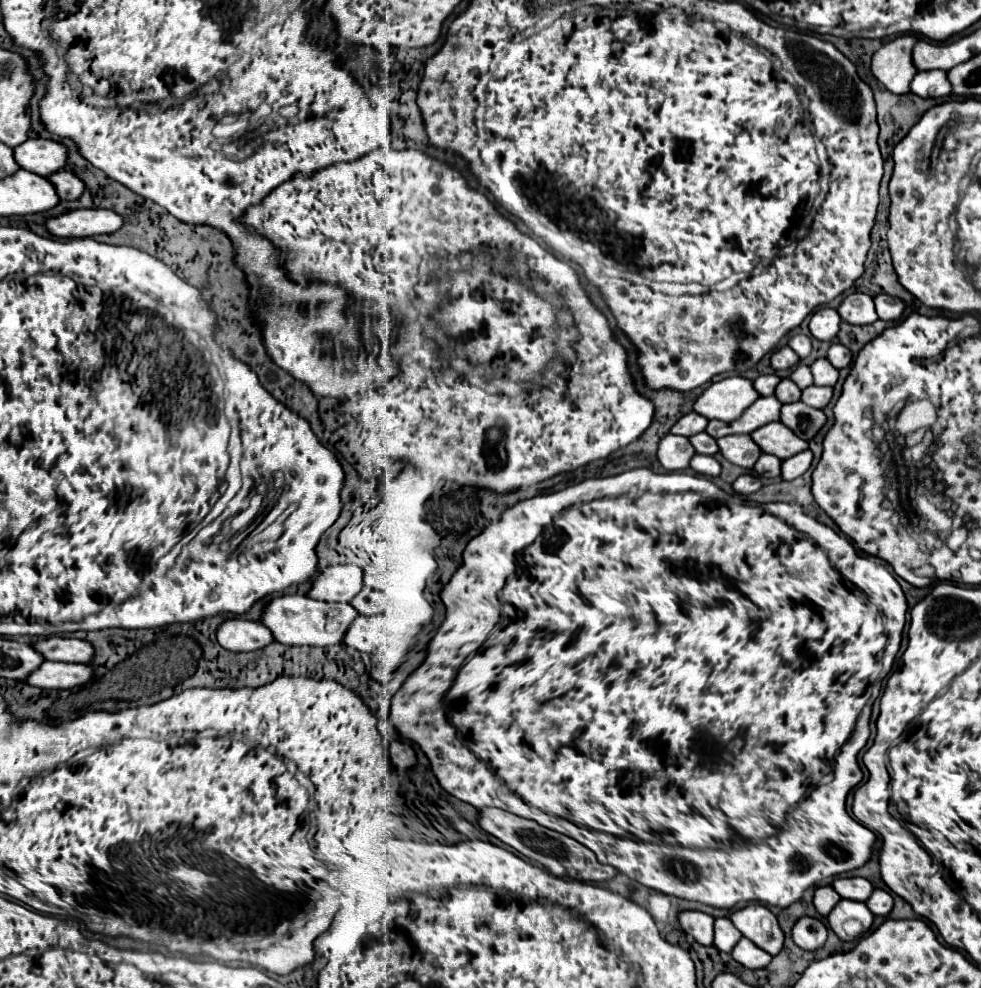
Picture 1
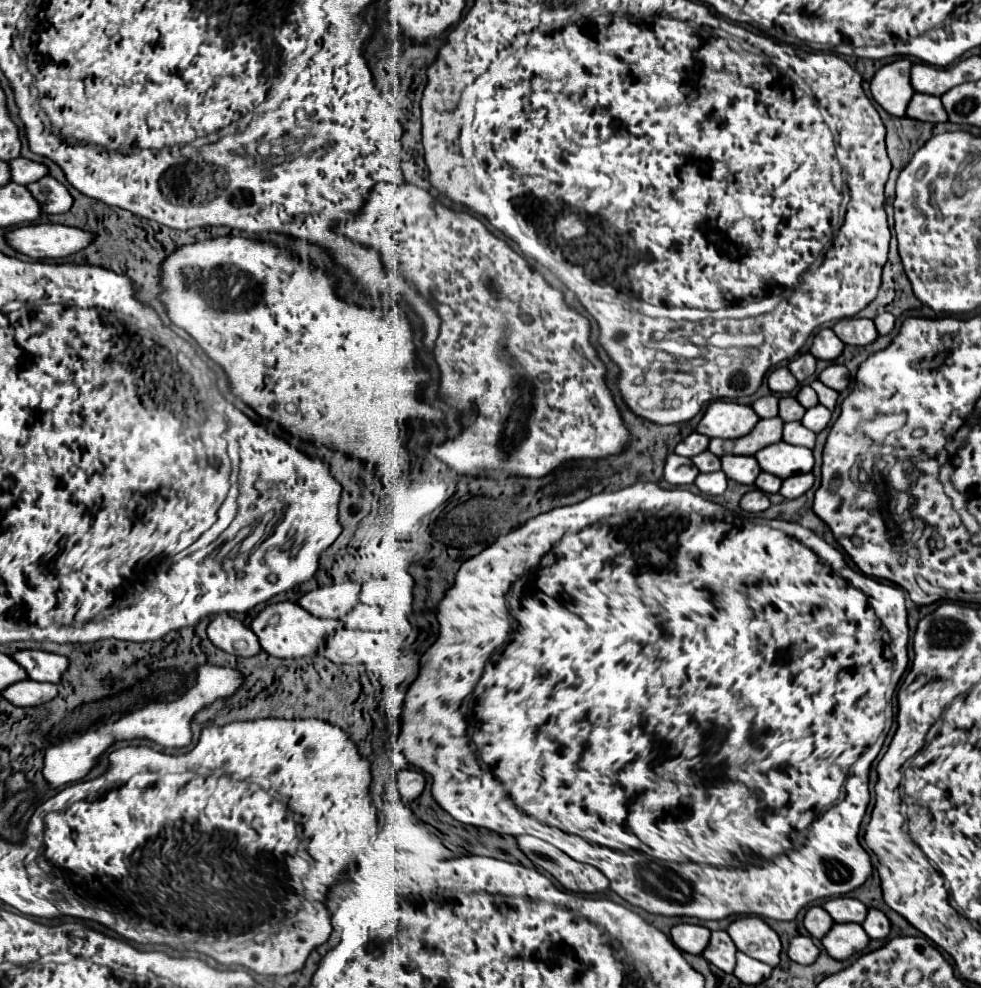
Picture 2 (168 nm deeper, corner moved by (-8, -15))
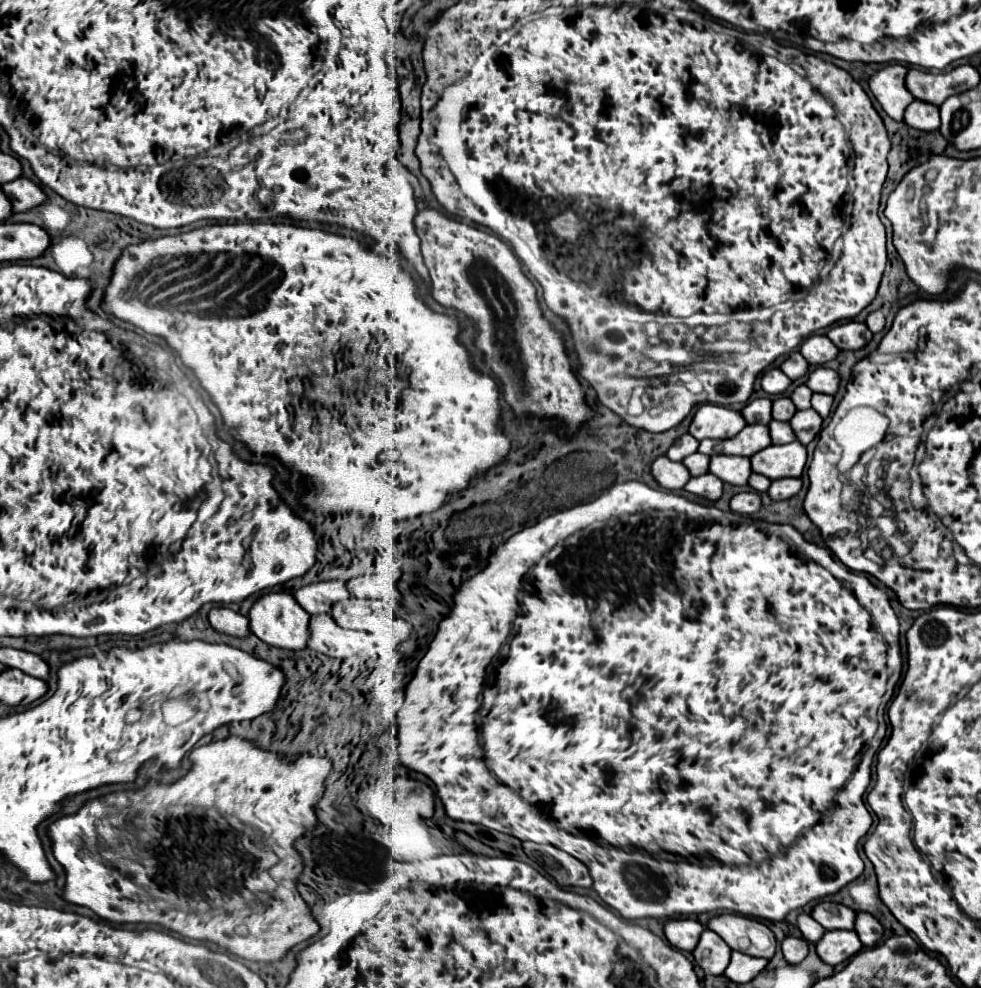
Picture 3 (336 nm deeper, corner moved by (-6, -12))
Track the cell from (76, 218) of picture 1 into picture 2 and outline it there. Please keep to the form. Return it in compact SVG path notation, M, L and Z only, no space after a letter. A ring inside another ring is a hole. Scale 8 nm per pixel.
M23 225L5 231L5 241L31 259L59 259L81 251L95 235L65 225Z

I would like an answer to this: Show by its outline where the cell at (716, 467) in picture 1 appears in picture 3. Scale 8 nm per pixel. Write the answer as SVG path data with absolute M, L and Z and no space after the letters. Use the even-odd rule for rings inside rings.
M703 474L697 478L691 478L685 486L687 492L697 494L697 496L705 496L709 500L719 500L721 498L721 490L723 490L723 482L715 476L715 474Z

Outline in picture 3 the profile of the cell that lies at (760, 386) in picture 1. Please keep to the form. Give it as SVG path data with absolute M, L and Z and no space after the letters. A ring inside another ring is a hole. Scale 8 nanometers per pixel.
M755 398L741 410L741 414L747 420L747 424L769 424L771 422L771 400Z

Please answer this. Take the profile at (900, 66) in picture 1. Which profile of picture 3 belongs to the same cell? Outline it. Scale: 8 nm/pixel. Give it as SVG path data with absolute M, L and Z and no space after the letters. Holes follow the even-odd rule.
M889 64L869 78L873 96L893 120L903 120L903 110L913 102L913 94L905 88L905 74L903 64Z

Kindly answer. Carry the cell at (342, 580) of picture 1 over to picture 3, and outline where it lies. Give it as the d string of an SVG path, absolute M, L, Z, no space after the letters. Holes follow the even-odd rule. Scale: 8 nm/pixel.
M329 580L303 586L293 596L309 614L329 614L335 602L347 600L351 594L347 590L347 582Z

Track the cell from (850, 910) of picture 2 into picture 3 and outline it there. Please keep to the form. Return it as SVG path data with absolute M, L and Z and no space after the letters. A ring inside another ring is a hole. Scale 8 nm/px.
M819 902L811 916L825 928L825 930L853 930L855 926L855 912L837 902Z

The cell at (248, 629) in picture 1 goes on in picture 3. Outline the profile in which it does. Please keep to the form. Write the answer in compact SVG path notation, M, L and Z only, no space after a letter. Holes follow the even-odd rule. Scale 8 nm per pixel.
M213 608L209 612L209 624L227 636L235 636L235 638L245 638L249 636L249 620L245 616L241 616L239 612L233 612L229 608Z

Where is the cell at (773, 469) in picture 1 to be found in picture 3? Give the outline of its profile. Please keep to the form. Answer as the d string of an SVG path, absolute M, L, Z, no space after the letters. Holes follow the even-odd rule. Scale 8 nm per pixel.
M751 474L751 478L749 478L749 486L755 488L757 492L767 492L769 486L771 486L771 480L769 480L767 476L763 476L763 474Z

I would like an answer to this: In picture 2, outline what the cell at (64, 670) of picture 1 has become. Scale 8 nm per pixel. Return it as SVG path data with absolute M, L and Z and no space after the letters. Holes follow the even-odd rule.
M23 679L21 683L9 685L5 691L1 691L1 695L17 707L35 707L51 701L57 695L57 685Z

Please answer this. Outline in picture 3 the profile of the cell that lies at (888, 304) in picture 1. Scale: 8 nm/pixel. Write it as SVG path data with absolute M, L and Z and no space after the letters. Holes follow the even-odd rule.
M871 312L869 316L867 316L867 320L865 320L865 324L869 326L869 330L871 332L881 332L883 328L885 328L885 316L883 316L883 312Z

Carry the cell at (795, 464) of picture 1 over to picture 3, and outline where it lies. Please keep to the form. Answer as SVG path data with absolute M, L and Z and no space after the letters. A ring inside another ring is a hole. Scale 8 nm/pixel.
M781 478L781 480L773 480L771 488L769 488L769 496L771 500L787 500L791 496L795 496L803 486L801 478Z

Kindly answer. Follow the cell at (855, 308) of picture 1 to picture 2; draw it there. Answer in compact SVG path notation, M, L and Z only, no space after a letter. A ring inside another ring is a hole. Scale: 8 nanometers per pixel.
M859 317L837 321L833 331L845 345L857 345L857 347L869 345L879 337L879 333L875 331L875 323L871 319L859 319Z

